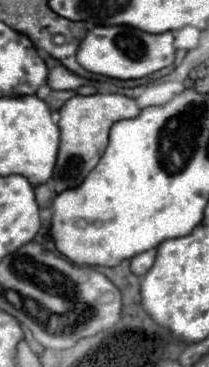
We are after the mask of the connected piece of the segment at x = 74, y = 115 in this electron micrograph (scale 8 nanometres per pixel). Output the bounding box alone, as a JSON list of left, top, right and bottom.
[52,94,140,192]

